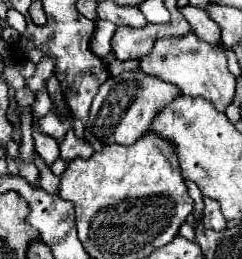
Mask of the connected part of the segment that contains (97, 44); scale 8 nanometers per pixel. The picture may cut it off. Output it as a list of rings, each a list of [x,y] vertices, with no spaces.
[[[99,20],[95,26],[97,26],[97,30],[95,30],[95,36],[91,40],[91,50],[99,58],[105,58],[111,52],[111,38],[113,38],[117,26],[111,22],[103,22],[103,20]]]

